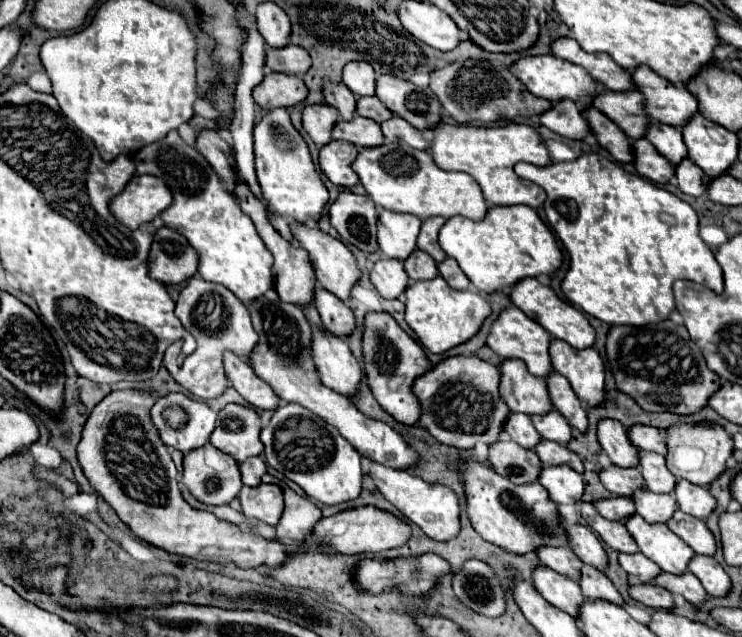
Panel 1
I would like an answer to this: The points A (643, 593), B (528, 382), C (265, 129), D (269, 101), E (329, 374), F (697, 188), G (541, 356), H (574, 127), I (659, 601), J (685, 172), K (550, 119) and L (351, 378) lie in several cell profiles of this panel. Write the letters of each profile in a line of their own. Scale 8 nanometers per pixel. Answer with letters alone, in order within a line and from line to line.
A I
B
C
D
E L
F J
G
H K

